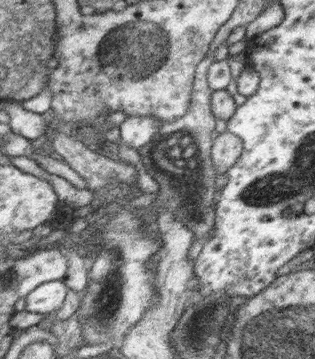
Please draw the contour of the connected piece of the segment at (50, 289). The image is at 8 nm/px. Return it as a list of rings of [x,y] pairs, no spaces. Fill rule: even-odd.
[[[63,278],[41,283],[24,297],[25,310],[52,315],[62,306],[68,291]]]

